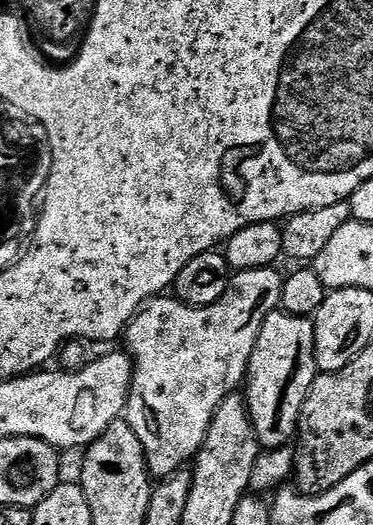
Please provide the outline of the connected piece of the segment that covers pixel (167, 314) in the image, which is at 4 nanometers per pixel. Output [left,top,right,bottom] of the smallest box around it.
[125,268,284,479]

